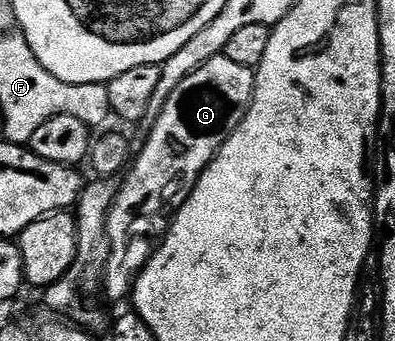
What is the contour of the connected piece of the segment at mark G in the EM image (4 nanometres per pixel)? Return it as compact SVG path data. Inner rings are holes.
M225 55L213 57L196 71L192 71L192 75L188 75L188 79L184 79L184 83L180 83L180 87L176 87L172 95L168 95L164 111L160 111L156 123L149 126L150 138L147 139L142 154L133 158L128 172L121 178L118 194L106 220L108 252L104 262L106 274L102 277L102 285L112 300L118 301L121 297L131 296L138 274L146 266L166 232L170 230L171 218L188 199L200 175L208 168L211 159L220 151L223 143L230 138L232 131L240 127L254 94L254 75L255 70L240 67Z

